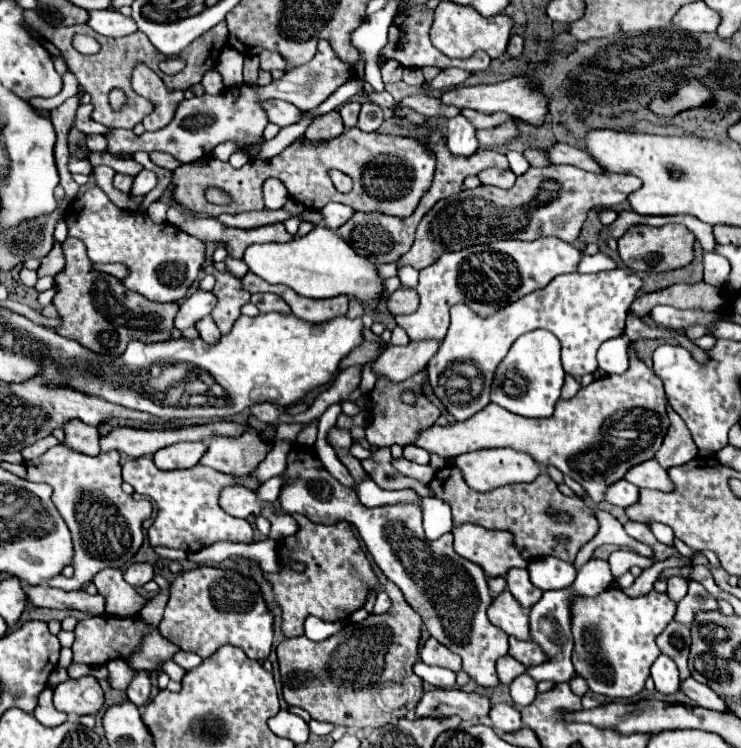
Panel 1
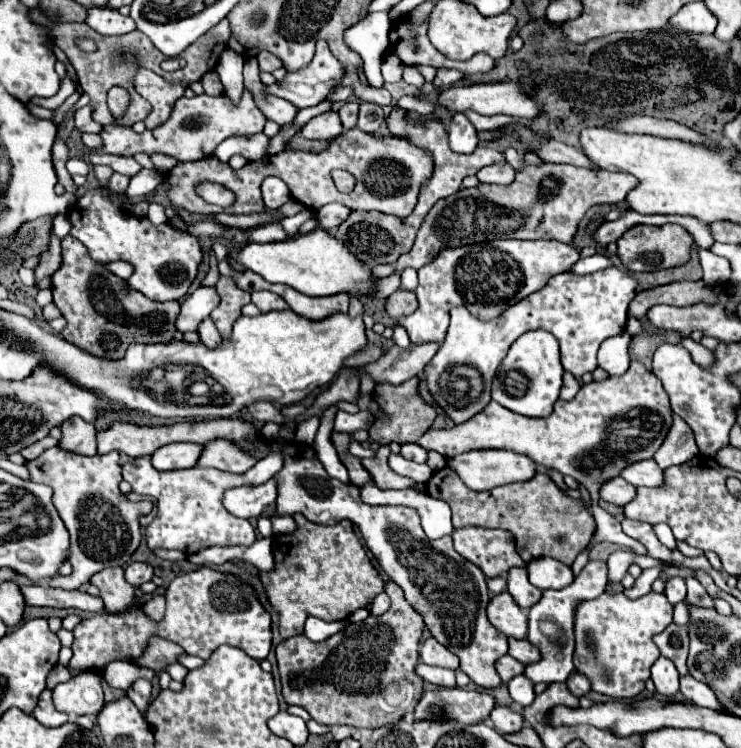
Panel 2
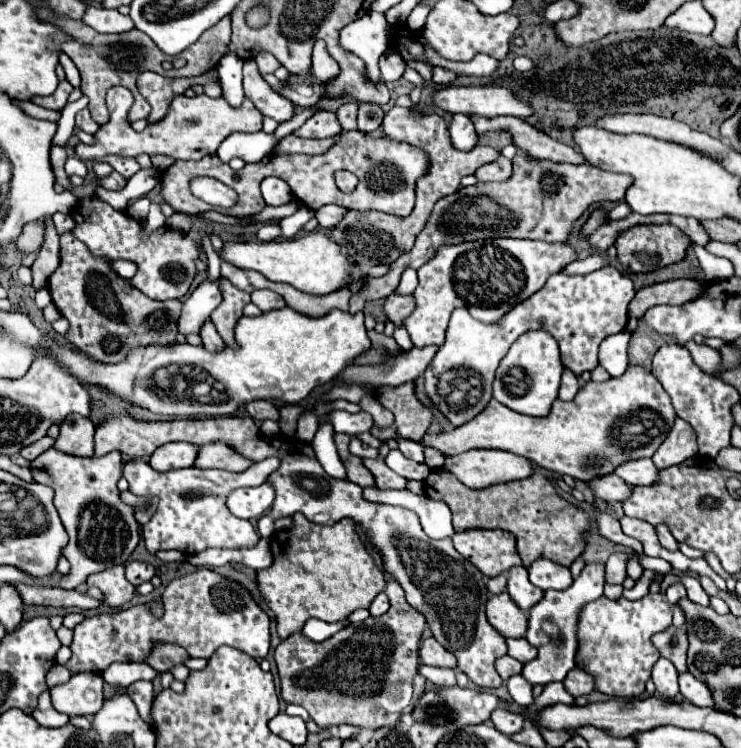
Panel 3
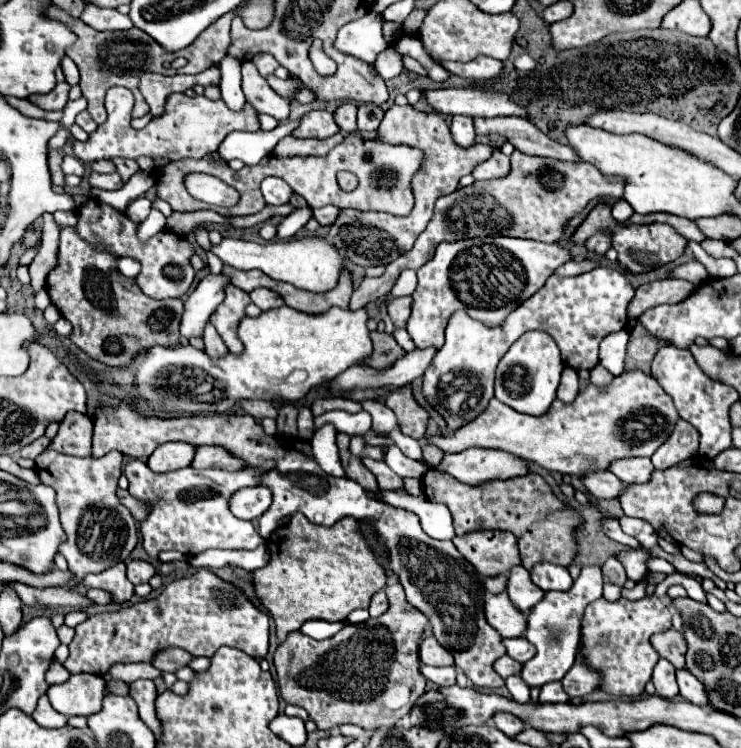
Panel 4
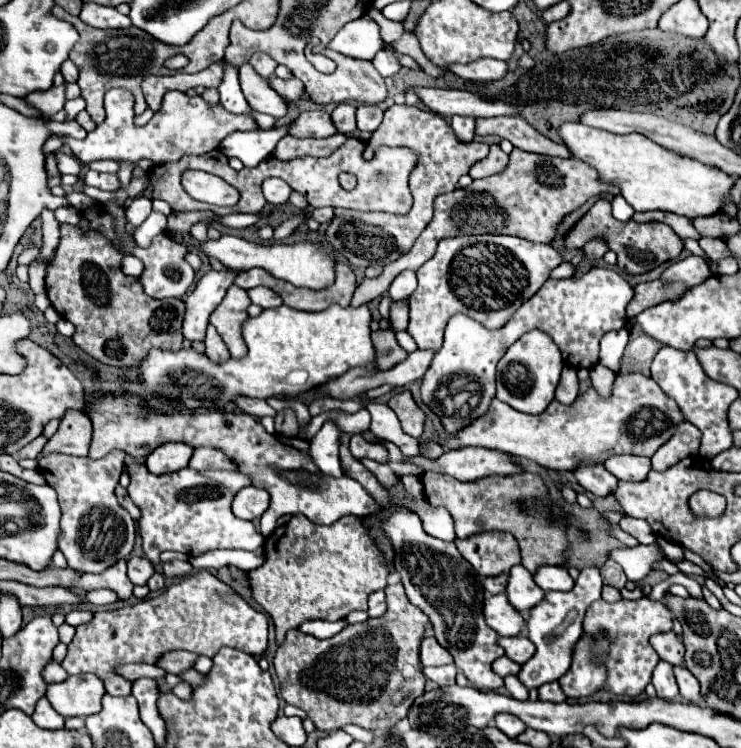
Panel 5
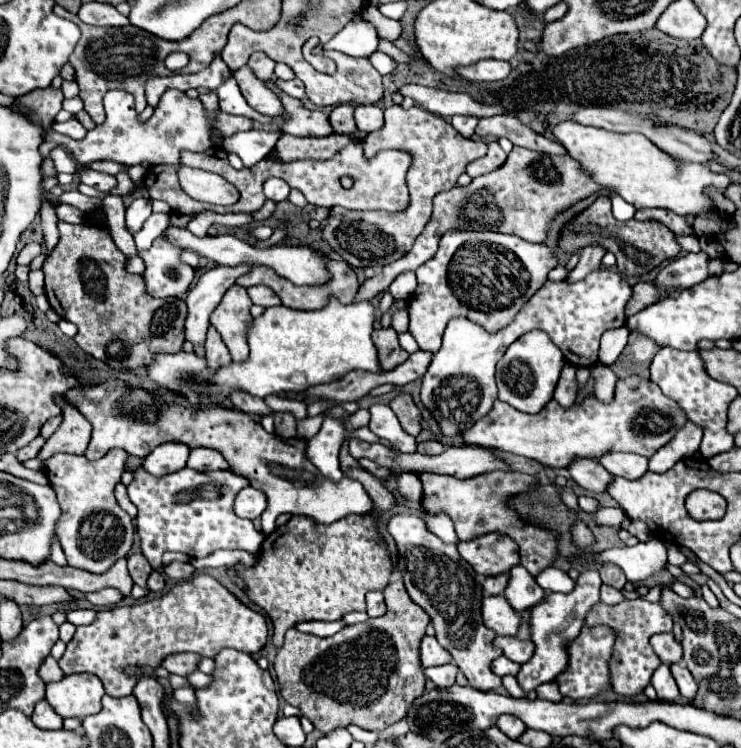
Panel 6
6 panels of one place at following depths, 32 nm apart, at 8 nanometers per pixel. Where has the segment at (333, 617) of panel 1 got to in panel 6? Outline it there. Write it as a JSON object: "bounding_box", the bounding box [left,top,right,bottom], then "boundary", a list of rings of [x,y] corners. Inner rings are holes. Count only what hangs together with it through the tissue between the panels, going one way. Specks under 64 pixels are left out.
{"bounding_box":[236,446,396,648],"boundary":[[[348,446],[340,450],[340,468],[346,478],[358,480],[366,492],[370,492],[370,498],[374,502],[372,512],[364,516],[350,516],[342,518],[330,526],[318,524],[310,516],[292,516],[288,524],[276,528],[272,534],[268,534],[262,542],[262,548],[258,552],[258,562],[254,566],[244,566],[236,564],[236,574],[246,586],[248,598],[258,604],[274,622],[274,646],[282,648],[284,644],[284,634],[288,628],[292,628],[298,622],[304,620],[340,620],[346,612],[362,612],[366,610],[364,596],[370,590],[384,590],[390,574],[392,574],[392,560],[386,542],[382,540],[378,532],[378,514],[382,510],[392,510],[396,506],[394,494],[372,474],[362,470],[354,458],[348,454]]]}

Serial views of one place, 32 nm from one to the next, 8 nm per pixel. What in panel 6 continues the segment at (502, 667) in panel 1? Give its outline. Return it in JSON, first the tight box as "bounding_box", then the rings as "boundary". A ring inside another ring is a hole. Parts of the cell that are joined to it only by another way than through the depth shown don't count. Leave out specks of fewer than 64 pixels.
{"bounding_box":[492,656,520,676],"boundary":[[[500,656],[500,658],[496,658],[496,660],[492,662],[492,670],[494,670],[498,676],[506,676],[506,674],[512,674],[512,676],[514,676],[514,674],[518,674],[520,664],[508,660],[506,656]]]}

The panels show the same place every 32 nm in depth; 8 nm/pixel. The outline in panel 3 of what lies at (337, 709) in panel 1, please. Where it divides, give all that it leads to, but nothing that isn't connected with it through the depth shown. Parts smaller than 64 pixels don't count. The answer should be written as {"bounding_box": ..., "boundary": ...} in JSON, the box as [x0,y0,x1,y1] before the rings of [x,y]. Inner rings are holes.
{"bounding_box":[274,582,426,730],"boundary":[[[388,582],[384,592],[390,598],[390,610],[380,618],[368,618],[358,628],[346,626],[324,642],[314,642],[296,632],[280,642],[274,652],[284,702],[306,708],[310,718],[320,728],[332,728],[340,724],[354,724],[370,730],[378,730],[384,726],[392,728],[400,720],[400,716],[408,714],[424,694],[426,680],[418,674],[418,646],[426,626],[426,618],[406,602],[404,590],[398,582]]]}

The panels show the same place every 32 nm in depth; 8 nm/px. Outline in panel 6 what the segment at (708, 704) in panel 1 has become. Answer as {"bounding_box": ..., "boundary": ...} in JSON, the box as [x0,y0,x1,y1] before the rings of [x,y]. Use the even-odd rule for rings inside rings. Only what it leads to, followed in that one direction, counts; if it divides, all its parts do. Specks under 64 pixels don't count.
{"bounding_box":[670,662,698,700],"boundary":[[[678,662],[678,664],[670,664],[670,670],[672,670],[672,676],[674,676],[674,680],[676,680],[678,688],[680,688],[680,694],[682,694],[684,698],[692,700],[698,686],[696,686],[696,682],[694,682],[690,670],[688,670],[684,664],[680,664],[680,662]]]}

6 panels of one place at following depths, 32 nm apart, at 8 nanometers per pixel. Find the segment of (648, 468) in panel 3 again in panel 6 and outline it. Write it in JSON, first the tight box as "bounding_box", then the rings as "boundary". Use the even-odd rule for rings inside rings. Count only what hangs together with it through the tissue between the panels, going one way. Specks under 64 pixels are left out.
{"bounding_box":[596,452,648,478],"boundary":[[[608,452],[596,458],[610,474],[624,478],[640,478],[648,470],[648,460],[632,452]]]}

